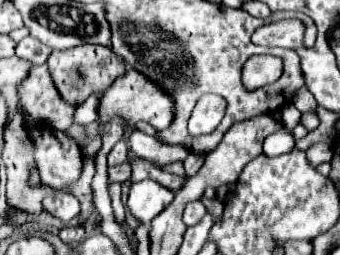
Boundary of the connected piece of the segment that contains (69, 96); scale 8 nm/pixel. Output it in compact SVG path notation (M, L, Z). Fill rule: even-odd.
M80 45L64 51L52 51L48 57L48 67L62 99L74 105L84 103L92 93L104 93L114 83L114 79L124 75L122 59L114 55L110 47L102 45Z

